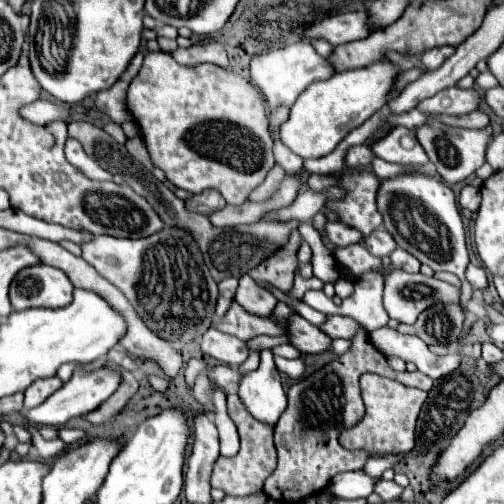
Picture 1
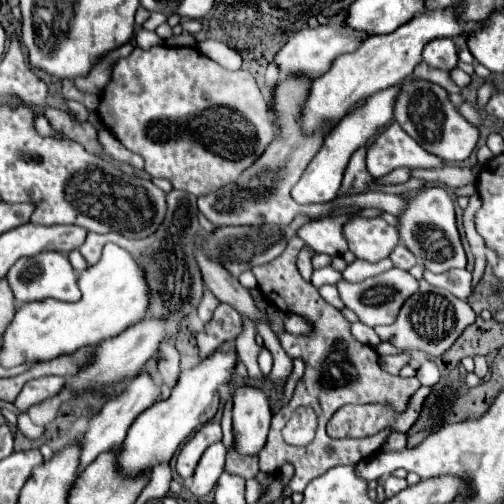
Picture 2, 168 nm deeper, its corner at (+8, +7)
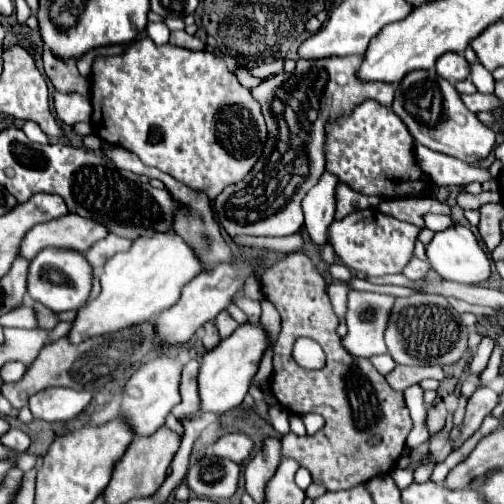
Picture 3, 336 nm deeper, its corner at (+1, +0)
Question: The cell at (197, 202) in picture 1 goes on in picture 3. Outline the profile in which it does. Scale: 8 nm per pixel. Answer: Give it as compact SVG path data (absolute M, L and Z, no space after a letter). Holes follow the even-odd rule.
M107 235L105 239L101 239L101 241L97 241L87 253L85 253L85 257L87 257L87 261L91 263L91 267L95 269L95 271L99 271L103 265L105 265L105 261L111 257L111 251L121 251L121 249L125 249L125 239L117 239L117 235Z

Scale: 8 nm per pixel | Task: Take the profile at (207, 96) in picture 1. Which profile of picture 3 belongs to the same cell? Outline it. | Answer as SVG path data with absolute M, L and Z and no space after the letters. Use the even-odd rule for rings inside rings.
M143 37L143 39L137 39L135 43L127 45L127 51L125 55L119 55L119 57L103 57L103 59L95 59L95 75L93 75L93 81L91 81L91 101L93 101L93 131L99 139L115 145L115 147L123 147L131 153L135 153L147 167L155 167L163 173L169 173L173 179L185 183L187 187L191 187L193 191L199 191L199 193L205 193L211 201L227 187L227 185L233 185L233 183L239 183L251 169L253 165L257 163L257 159L261 157L261 151L265 147L265 141L267 141L267 125L265 125L265 119L263 119L263 113L261 113L261 105L259 101L251 95L251 91L247 87L243 87L237 77L229 75L229 71L225 69L225 65L213 57L211 53L207 51L189 51L189 49L181 49L181 47L175 47L175 45L163 45L163 47L157 47L151 39Z

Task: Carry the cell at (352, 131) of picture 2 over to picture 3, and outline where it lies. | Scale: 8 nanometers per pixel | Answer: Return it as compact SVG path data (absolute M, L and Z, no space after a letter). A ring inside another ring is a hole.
M323 171L317 185L307 193L307 197L301 203L305 215L305 227L315 245L327 243L327 229L333 223L333 215L335 215L337 183L339 179L333 173Z

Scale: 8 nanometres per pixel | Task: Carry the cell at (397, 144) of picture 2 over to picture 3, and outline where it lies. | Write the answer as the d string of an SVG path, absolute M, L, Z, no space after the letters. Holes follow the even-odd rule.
M415 145L415 157L419 159L417 163L423 175L427 175L437 185L467 185L473 181L493 181L489 169L467 165L455 157L435 153L423 145Z

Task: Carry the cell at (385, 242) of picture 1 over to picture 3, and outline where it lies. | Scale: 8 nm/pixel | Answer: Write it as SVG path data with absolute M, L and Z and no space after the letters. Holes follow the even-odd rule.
M363 209L347 215L341 221L333 221L329 227L329 243L333 245L335 253L349 269L365 273L367 277L381 277L387 273L403 271L403 267L413 255L417 233L419 227L411 223L387 217L377 209Z

